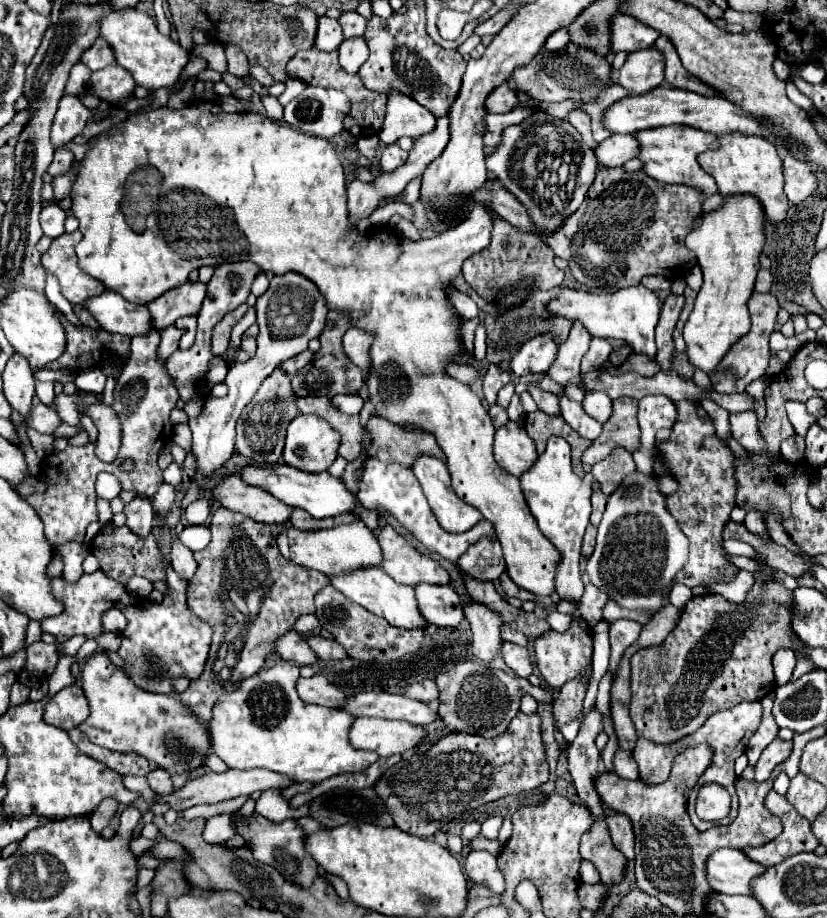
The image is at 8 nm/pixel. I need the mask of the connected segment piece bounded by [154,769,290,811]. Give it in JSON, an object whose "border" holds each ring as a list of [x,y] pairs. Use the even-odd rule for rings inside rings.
{"border":[[[228,769],[224,773],[214,773],[208,771],[196,779],[188,779],[180,789],[174,789],[170,795],[156,795],[154,803],[166,803],[170,809],[174,811],[184,811],[188,807],[194,805],[202,805],[202,803],[220,803],[226,799],[234,799],[234,797],[250,797],[254,791],[266,791],[270,787],[288,787],[290,781],[284,779],[284,775],[280,773],[272,773],[268,769],[248,769],[248,771],[240,771],[240,769]]]}

